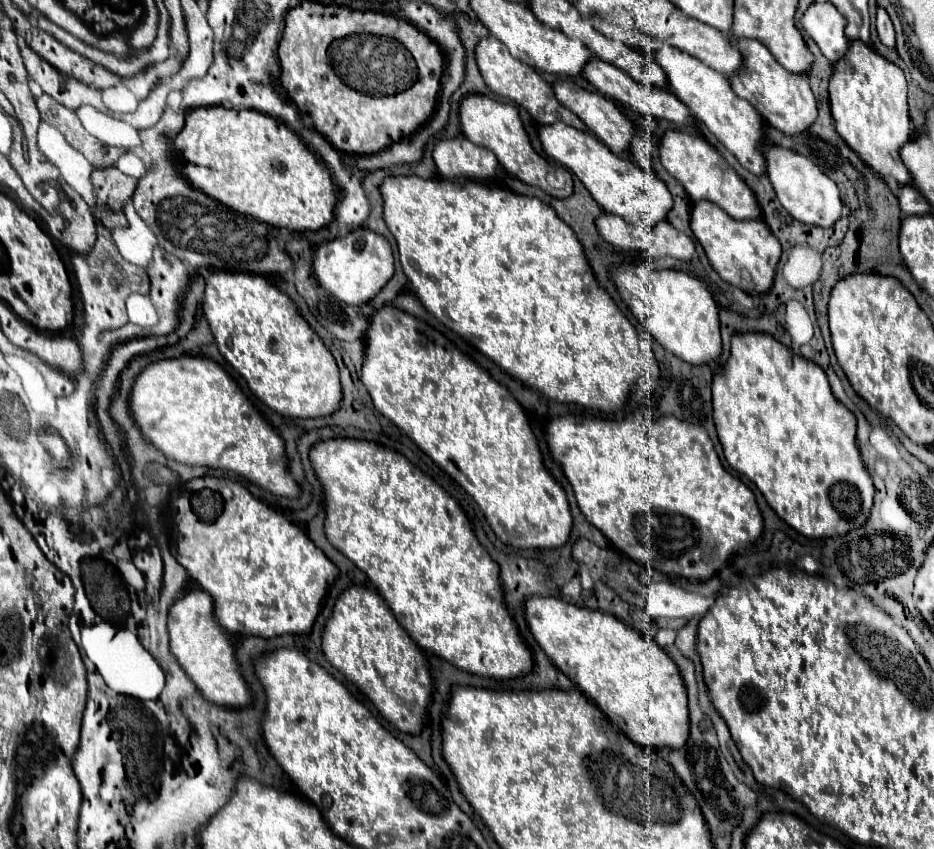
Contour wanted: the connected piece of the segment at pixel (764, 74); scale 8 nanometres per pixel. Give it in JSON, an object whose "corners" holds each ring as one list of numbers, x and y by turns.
{"corners":[[742,38,736,40,736,46,744,56,744,70,740,70,736,76,730,78,732,90,740,98,748,100,756,110,760,110,766,124,776,130,782,130,786,134,800,134,808,126,812,126,818,110,816,110,816,98,808,86,808,76,784,70,768,52,768,48,756,40]]}

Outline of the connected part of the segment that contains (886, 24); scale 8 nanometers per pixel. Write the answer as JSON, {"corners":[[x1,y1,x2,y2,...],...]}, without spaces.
{"corners":[[878,8,878,16,876,16,876,28,878,28,878,36,882,40,884,46,894,48,896,46,896,36,894,36,894,26,892,20,888,16,888,12,884,8]]}

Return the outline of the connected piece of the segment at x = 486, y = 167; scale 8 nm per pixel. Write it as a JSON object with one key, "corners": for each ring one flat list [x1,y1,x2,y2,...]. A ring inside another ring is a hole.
{"corners":[[466,136,438,142,432,156,438,174,444,178,494,178,498,168,496,156,488,148,472,144]]}

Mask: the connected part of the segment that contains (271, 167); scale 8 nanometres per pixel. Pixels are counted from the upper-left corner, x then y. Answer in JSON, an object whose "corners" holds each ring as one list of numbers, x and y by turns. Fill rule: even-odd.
{"corners":[[196,108,186,114,186,124,176,136,174,146,180,152,178,170,186,176,186,180,194,188,202,190,204,194,216,198,218,202,230,206,240,214,268,222,276,228,288,228,292,232,320,230,326,228,334,218,338,192,330,170,312,150,306,148,304,140,298,138,294,130,272,116,248,108]]}

